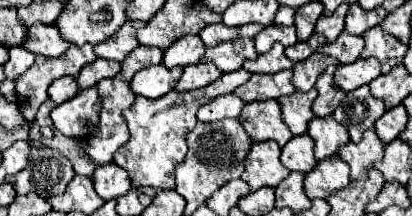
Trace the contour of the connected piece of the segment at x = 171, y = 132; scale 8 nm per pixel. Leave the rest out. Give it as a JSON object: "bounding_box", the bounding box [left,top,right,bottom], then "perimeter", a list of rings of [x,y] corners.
{"bounding_box":[115,68,251,190],"perimeter":[[[245,68],[223,74],[219,80],[211,82],[209,86],[201,90],[191,90],[191,92],[177,92],[171,90],[165,96],[151,100],[137,96],[135,104],[123,114],[129,126],[129,142],[115,152],[115,164],[127,170],[131,182],[135,186],[151,186],[157,190],[173,190],[175,188],[175,168],[177,164],[183,162],[187,154],[187,132],[195,128],[197,120],[197,110],[207,104],[209,100],[221,96],[221,94],[231,94],[237,86],[247,82],[251,78],[251,72]]]}

